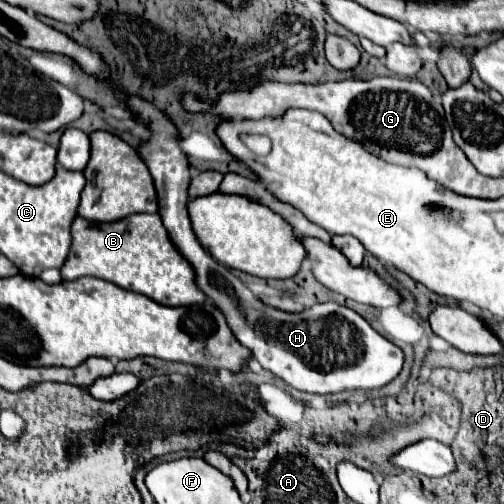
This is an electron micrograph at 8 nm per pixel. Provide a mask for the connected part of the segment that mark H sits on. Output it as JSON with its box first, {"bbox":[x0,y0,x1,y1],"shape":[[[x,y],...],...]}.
{"bbox":[120,96,404,394],"shape":[[[120,96],[124,98],[130,108],[142,118],[142,122],[146,122],[152,128],[152,138],[142,144],[140,148],[140,156],[146,162],[152,178],[154,178],[154,186],[158,192],[158,214],[164,222],[164,228],[168,230],[168,236],[172,240],[172,244],[182,252],[182,256],[190,262],[190,266],[194,268],[196,274],[196,286],[206,294],[206,298],[210,298],[212,302],[216,302],[216,306],[220,308],[220,312],[224,312],[230,330],[234,332],[234,336],[238,338],[238,342],[242,346],[246,346],[252,356],[262,364],[262,368],[270,370],[272,374],[280,376],[282,380],[286,380],[290,386],[304,390],[304,392],[316,392],[316,394],[330,394],[330,392],[344,392],[344,390],[372,390],[372,388],[380,388],[384,384],[388,384],[392,378],[398,376],[398,372],[402,370],[402,362],[404,362],[404,354],[398,346],[394,346],[392,342],[388,342],[384,336],[380,336],[360,314],[356,314],[354,310],[340,306],[336,302],[324,302],[324,304],[316,304],[314,308],[302,310],[302,312],[284,312],[284,310],[276,310],[268,304],[264,304],[256,294],[252,294],[234,274],[230,274],[230,270],[222,264],[218,264],[210,254],[206,254],[202,250],[202,246],[198,244],[192,228],[190,228],[190,218],[188,218],[188,184],[190,184],[190,172],[188,172],[188,160],[186,154],[180,150],[178,146],[178,132],[174,136],[172,128],[168,128],[164,124],[170,122],[162,112],[158,112],[156,108],[152,108],[152,104],[140,100],[140,98],[128,98],[128,96]]]}

